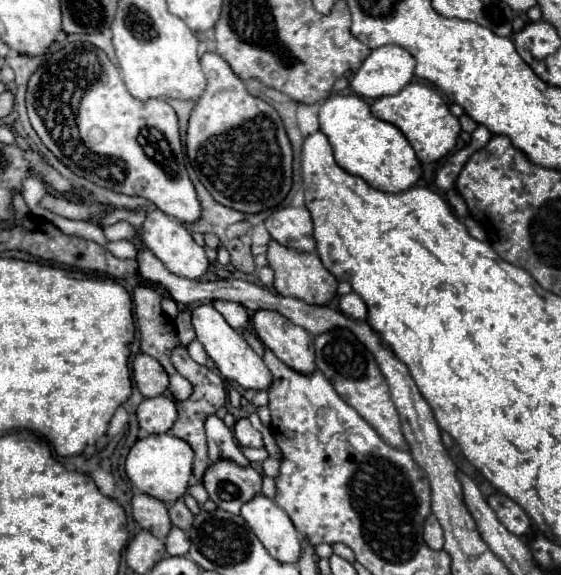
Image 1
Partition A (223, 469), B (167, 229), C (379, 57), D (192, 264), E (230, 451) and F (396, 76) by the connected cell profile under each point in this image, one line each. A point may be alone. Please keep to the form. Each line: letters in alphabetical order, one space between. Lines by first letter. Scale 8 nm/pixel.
A
B D
C F
E

